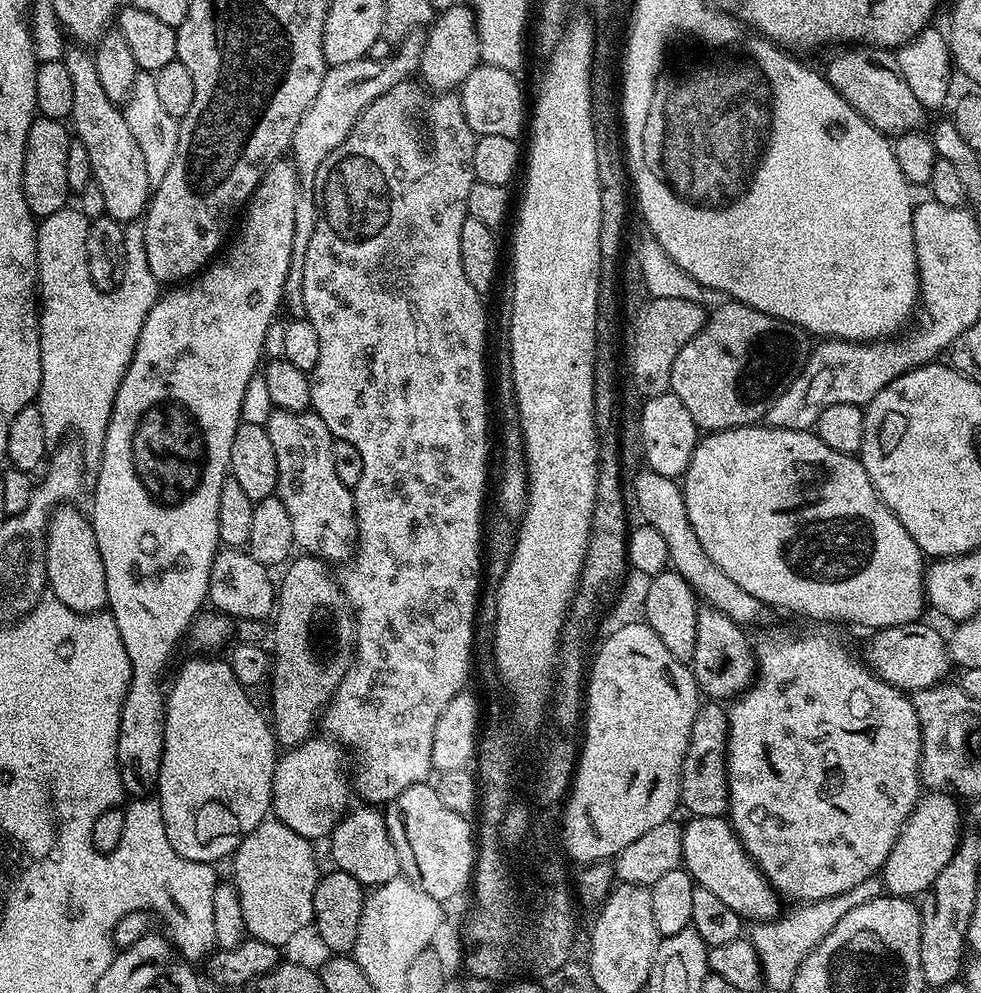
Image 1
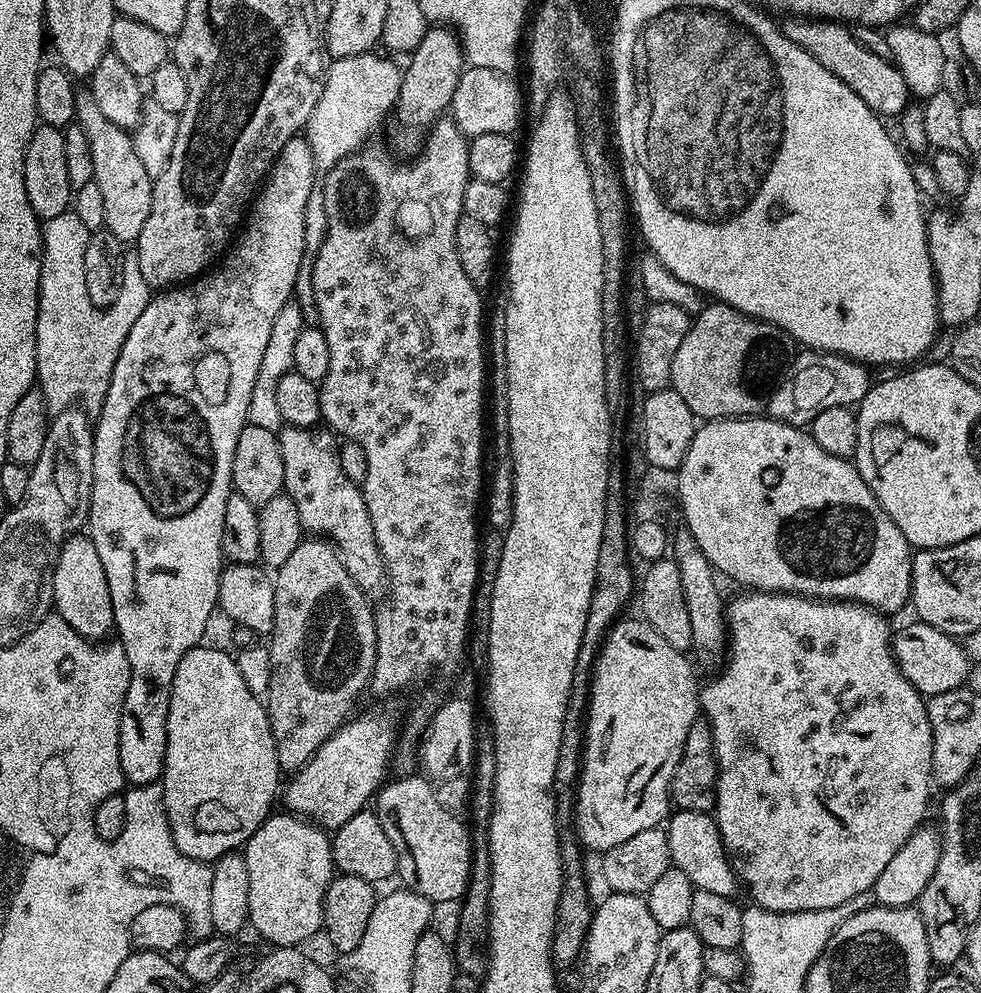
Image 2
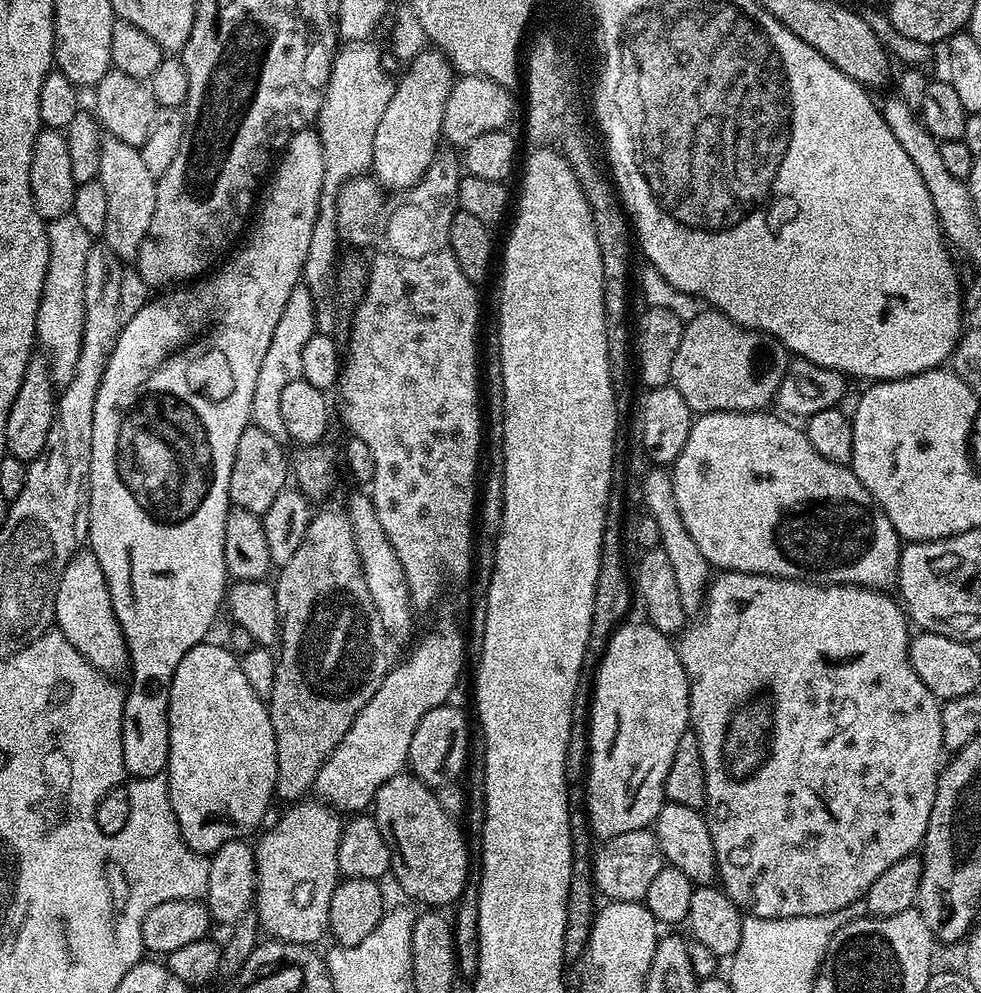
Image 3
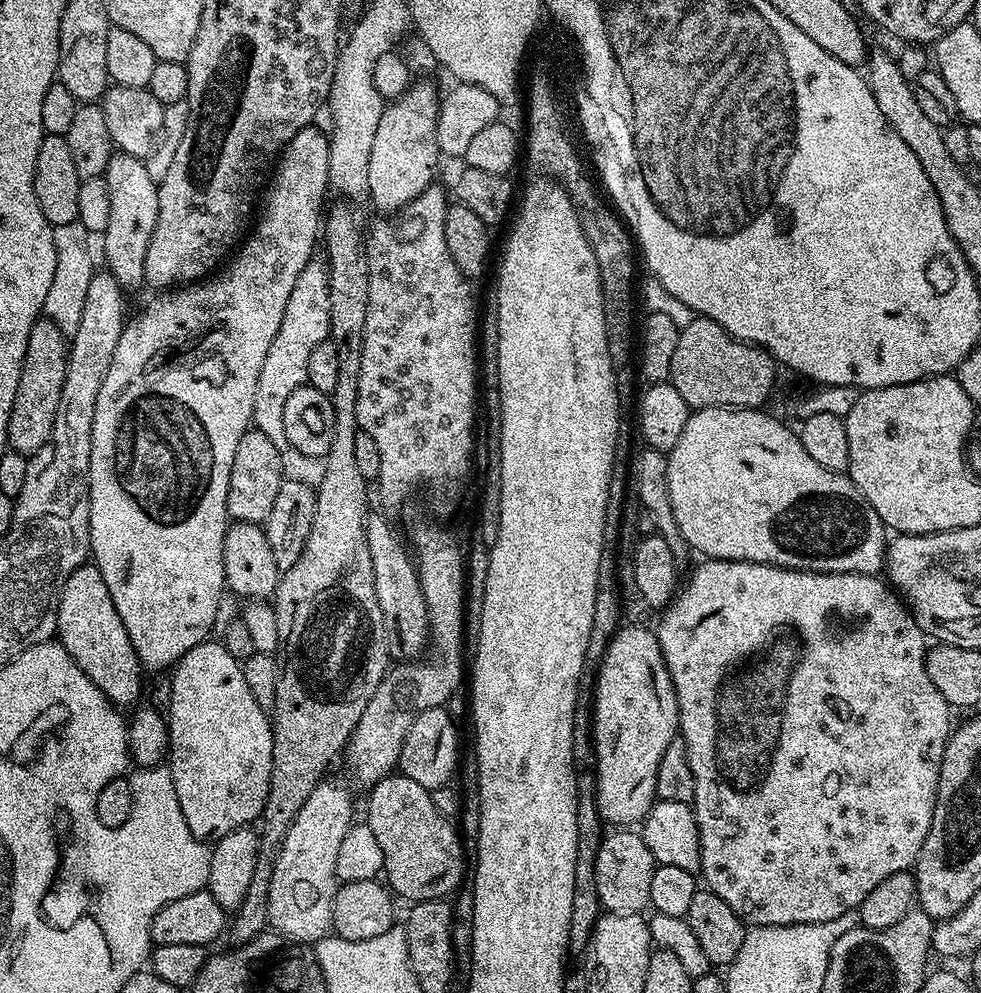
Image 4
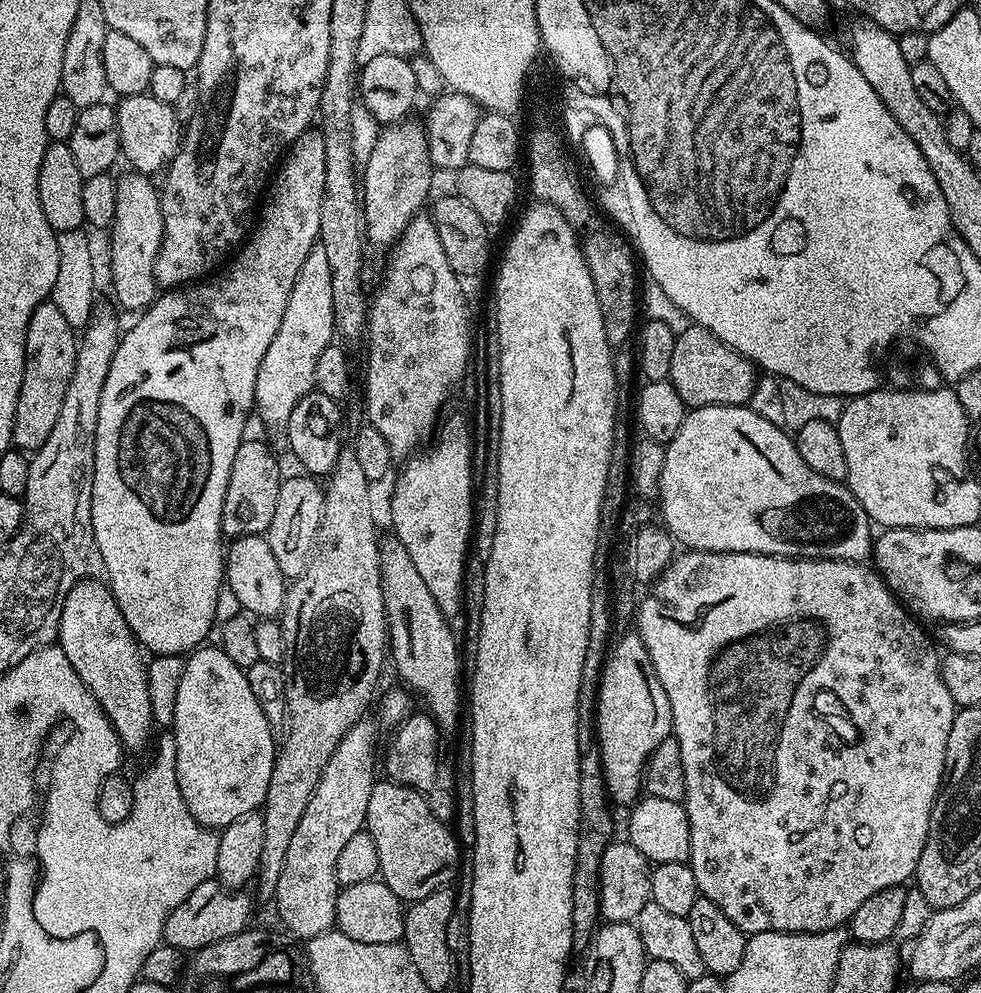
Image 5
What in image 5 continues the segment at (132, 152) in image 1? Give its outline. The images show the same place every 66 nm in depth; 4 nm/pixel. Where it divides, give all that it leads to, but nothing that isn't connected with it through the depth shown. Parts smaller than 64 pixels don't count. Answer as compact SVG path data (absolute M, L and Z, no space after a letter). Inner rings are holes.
M144 174L120 176L116 182L114 222L110 229L112 245L108 248L108 268L112 271L112 292L116 300L128 312L139 313L152 305L158 295L154 274L154 262L164 237L160 192Z

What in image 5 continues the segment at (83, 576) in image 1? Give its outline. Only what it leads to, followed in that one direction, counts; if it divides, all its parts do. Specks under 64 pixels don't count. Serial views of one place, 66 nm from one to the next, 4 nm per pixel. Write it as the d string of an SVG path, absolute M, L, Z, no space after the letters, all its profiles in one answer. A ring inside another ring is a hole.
M103 579L79 580L66 594L58 647L70 658L70 666L78 670L78 678L94 694L106 718L110 718L125 749L132 753L146 747L154 729L146 660L140 657L142 649L136 643L136 635L122 618L122 610L118 610L118 602Z

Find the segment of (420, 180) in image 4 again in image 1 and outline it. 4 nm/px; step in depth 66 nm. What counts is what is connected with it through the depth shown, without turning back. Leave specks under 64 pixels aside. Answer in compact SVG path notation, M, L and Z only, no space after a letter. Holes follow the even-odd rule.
M453 2L433 19L427 34L418 69L419 79L436 94L459 89L466 74L470 74L470 70L474 70L482 63L476 13L467 3Z

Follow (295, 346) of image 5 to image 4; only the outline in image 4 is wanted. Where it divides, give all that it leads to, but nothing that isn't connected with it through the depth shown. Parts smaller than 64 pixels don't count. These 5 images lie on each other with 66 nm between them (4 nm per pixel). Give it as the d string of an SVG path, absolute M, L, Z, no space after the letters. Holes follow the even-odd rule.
M319 259L309 260L302 274L298 274L298 279L294 282L294 290L290 290L286 311L282 313L282 326L278 326L278 334L274 334L274 342L270 342L270 350L266 350L266 358L262 361L262 374L258 374L258 390L254 390L252 424L255 431L266 434L266 438L270 438L270 442L274 442L274 446L278 446L281 450L288 448L282 415L286 401L290 398L290 394L294 394L294 390L298 390L298 386L308 383L310 353L323 340L329 339L328 269L325 261Z

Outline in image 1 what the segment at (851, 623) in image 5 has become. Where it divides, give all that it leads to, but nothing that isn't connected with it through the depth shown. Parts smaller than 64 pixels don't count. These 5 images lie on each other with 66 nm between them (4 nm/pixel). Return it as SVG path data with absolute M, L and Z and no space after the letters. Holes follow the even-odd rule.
M772 632L769 636L764 636L754 644L756 653L756 679L751 685L744 689L739 696L731 701L728 713L728 811L727 819L730 821L732 828L736 831L736 837L742 842L742 846L752 855L752 861L756 863L765 878L772 884L772 887L780 893L781 897L788 896L792 902L811 902L813 900L821 900L822 898L834 898L834 894L842 894L846 890L850 890L853 886L858 886L858 882L864 882L866 878L877 875L883 869L886 858L890 854L890 850L894 846L894 842L898 838L898 834L902 830L902 826L910 818L910 814L914 810L914 806L920 801L922 795L922 785L920 783L920 755L922 754L922 730L918 722L918 714L912 705L912 697L909 693L901 692L894 685L888 684L877 676L867 663L859 655L856 656L850 652L846 645L842 644L832 632L800 632L797 636L787 636L784 632Z

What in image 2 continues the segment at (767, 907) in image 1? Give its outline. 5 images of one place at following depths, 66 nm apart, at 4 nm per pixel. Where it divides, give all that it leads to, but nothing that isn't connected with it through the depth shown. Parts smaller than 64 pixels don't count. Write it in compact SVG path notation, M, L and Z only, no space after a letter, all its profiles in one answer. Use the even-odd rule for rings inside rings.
M676 810L667 817L666 831L670 846L671 867L682 870L690 878L695 889L711 890L714 894L735 897L738 877L732 869L731 859L724 851L720 841L720 831L715 819L706 812L686 812Z

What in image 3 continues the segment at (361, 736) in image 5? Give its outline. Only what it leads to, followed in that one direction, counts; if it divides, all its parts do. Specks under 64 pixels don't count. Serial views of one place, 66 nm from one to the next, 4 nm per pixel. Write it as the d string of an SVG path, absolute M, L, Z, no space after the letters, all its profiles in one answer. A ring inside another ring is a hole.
M296 802L280 816L280 821L261 838L255 841L256 850L256 898L254 911L260 919L261 929L269 937L285 940L291 944L319 945L319 940L328 932L330 898L341 879L338 866L338 842L342 820L329 805L323 802L308 804Z

